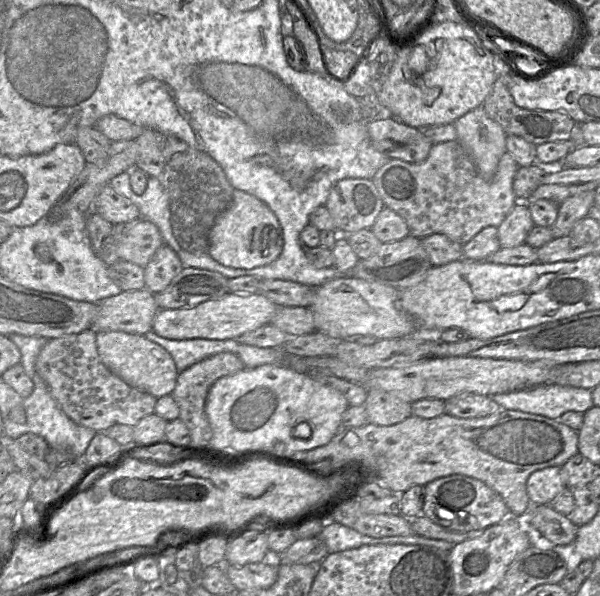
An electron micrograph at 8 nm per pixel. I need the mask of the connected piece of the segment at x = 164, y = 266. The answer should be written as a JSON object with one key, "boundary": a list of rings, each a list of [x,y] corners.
{"boundary":[[[163,244],[144,267],[144,288],[153,294],[162,292],[182,269],[175,251]]]}

